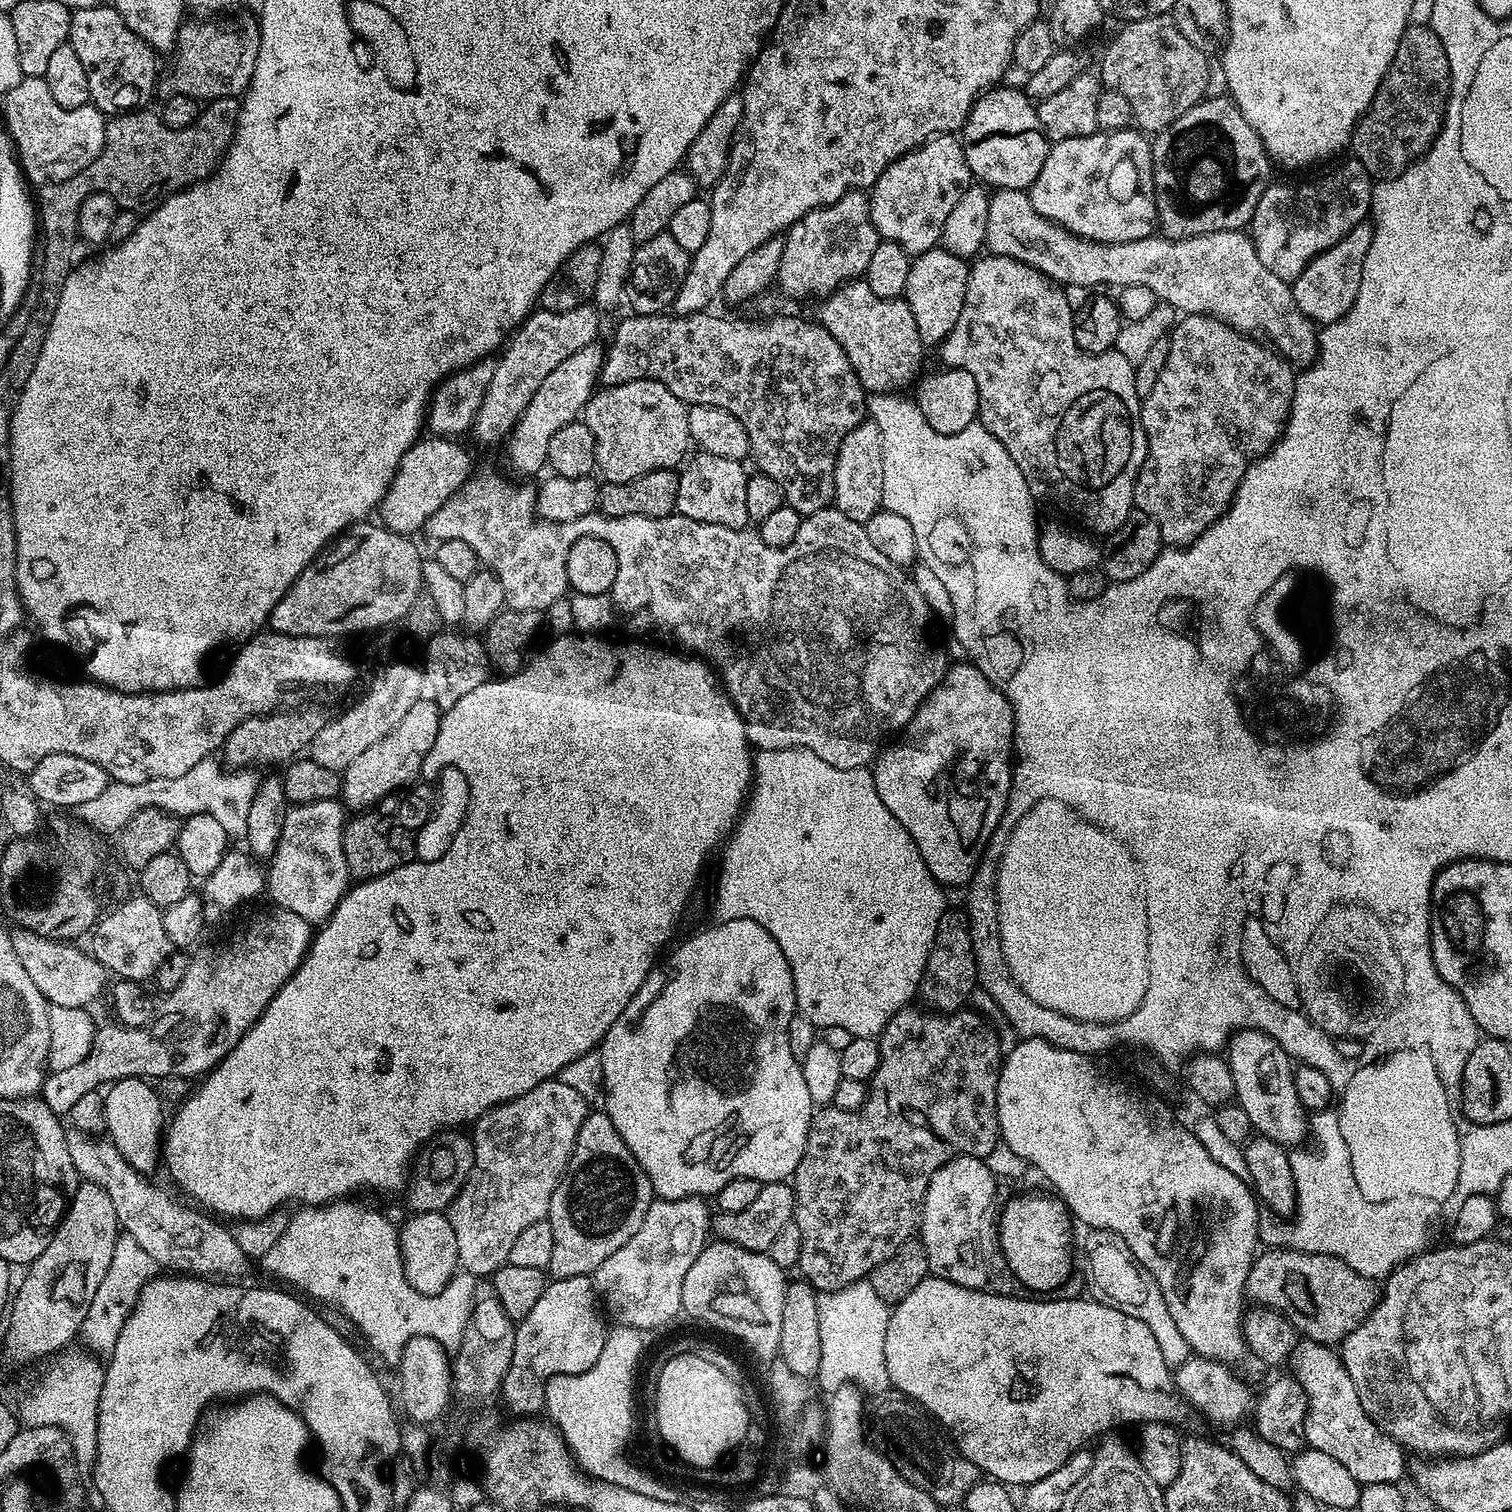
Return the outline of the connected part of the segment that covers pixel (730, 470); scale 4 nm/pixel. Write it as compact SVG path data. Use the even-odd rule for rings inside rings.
M705 452L694 456L683 465L684 472L679 473L676 512L698 522L717 524L726 528L747 529L750 524L746 514L746 482L749 473L744 472L745 465L739 460L718 458Z

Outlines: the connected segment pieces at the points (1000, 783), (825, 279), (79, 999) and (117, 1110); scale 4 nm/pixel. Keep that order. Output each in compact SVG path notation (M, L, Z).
M963 662L964 664L953 663L944 673L940 685L928 696L927 700L920 705L920 709L914 714L912 723L908 725L903 733L904 741L901 744L892 744L888 749L881 751L875 757L874 767L871 769L872 777L876 783L876 793L878 798L890 810L890 814L900 825L911 834L912 840L916 843L916 848L920 851L920 856L924 859L924 864L930 870L930 874L936 879L936 883L941 886L948 884L964 884L976 872L976 863L980 860L980 855L984 852L984 847L988 844L988 839L997 835L1000 827L1000 820L1003 818L1004 810L1008 804L1008 791L1014 785L1014 749L1012 747L1012 726L1014 717L1012 708L1008 704L1008 699L997 690L996 685L991 684L984 675L976 669L975 664Z
M853 190L838 198L838 202L815 208L792 224L784 239L775 283L796 300L829 296L841 284L863 277L880 241L870 218L868 196L863 191Z
M16 928L14 932L14 943L18 962L26 969L34 986L42 990L49 1005L57 1004L63 1008L87 1009L104 992L104 983L110 980L110 973L103 968L87 951L84 952L72 942L62 940L48 940L44 936L34 934L25 928Z
M126 1077L107 1085L104 1097L104 1127L106 1136L117 1148L118 1153L134 1168L136 1172L148 1174L162 1164L162 1141L166 1131L166 1112L160 1105L160 1096L151 1088L153 1086L147 1079Z

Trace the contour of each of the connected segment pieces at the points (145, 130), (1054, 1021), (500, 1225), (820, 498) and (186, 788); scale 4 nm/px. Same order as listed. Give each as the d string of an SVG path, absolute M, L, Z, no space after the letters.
M232 96L207 101L196 122L185 128L168 128L157 113L155 116L149 110L121 112L111 117L104 126L104 148L95 162L82 175L45 184L39 189L38 204L43 206L44 215L38 218L38 228L48 228L48 256L60 256L60 252L64 252L64 232L77 232L76 212L86 195L84 179L88 179L92 192L104 192L121 209L137 214L151 212L166 193L179 192L198 180L207 180L204 175L204 128L208 128L208 148L229 144L232 138L224 120L236 123L232 108L240 108L240 100L232 104Z
M976 924L972 930L972 950L976 954L976 978L979 987L988 988L990 995L996 999L996 1004L1004 1008L1004 1016L1017 1028L1024 1038L1033 1040L1045 1040L1053 1044L1060 1042L1060 1048L1072 1048L1075 1052L1083 1052L1086 1046L1086 1054L1096 1054L1100 1040L1104 1035L1109 1035L1110 1028L1107 1024L1088 1022L1085 1024L1072 1024L1072 1020L1064 1020L1064 1016L1052 1016L1052 1012L1044 1012L1044 1008L1036 1008L1036 1004L1028 1004L1016 988L1012 988L1012 980L1008 980L1008 972L1004 972L1004 964L1000 964L1000 948L996 948L996 928L992 924Z
M553 1078L544 1080L534 1086L534 1090L518 1098L494 1106L474 1121L470 1139L476 1145L476 1165L472 1167L468 1181L446 1210L458 1240L459 1267L463 1271L477 1278L491 1277L493 1272L508 1263L510 1246L514 1246L518 1234L522 1234L526 1226L548 1218L550 1198L554 1198L554 1190L568 1169L578 1130L588 1117L589 1111L589 1101L584 1100L578 1090L573 1090L566 1086L566 1082Z
M711 311L691 312L689 316L679 314L661 314L658 316L638 316L628 314L628 317L616 328L612 341L607 341L602 370L600 371L600 384L625 384L635 380L653 380L662 382L670 394L677 396L681 402L689 406L694 404L705 404L706 406L718 406L718 410L726 410L726 414L732 414L740 420L746 434L748 435L748 451L751 463L756 463L761 473L769 476L778 484L784 495L784 503L789 508L798 510L801 517L814 514L818 510L829 507L833 503L835 494L834 468L835 458L839 452L840 443L846 434L850 433L856 426L866 419L866 393L860 379L854 374L850 366L850 358L838 346L838 342L819 322L810 324L806 320L799 320L796 316L776 316L765 324L748 324L734 320L723 320L720 316L711 316Z
M208 757L192 766L178 778L154 778L132 784L109 783L98 798L82 802L74 809L74 816L81 824L88 825L101 834L118 834L143 808L161 809L177 818L206 813L220 823L230 838L245 837L248 833L250 805L257 793L259 779L250 770L224 770L215 757Z

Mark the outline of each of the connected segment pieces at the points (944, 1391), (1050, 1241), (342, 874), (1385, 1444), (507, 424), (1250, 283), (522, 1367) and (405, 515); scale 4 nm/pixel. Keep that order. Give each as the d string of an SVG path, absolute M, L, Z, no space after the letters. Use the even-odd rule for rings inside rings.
M931 1274L918 1282L918 1286L914 1286L914 1290L910 1290L910 1294L906 1294L906 1298L902 1298L902 1302L891 1309L886 1326L884 1368L888 1372L891 1387L905 1392L911 1400L916 1401L947 1433L957 1450L970 1462L974 1462L974 1466L978 1466L985 1477L1009 1486L1027 1486L1038 1482L1038 1478L1046 1478L1046 1474L1058 1470L1062 1462L1081 1451L1087 1445L1084 1444L1087 1440L1094 1439L1099 1432L1115 1424L1130 1424L1133 1420L1143 1422L1148 1416L1162 1416L1162 1410L1172 1406L1174 1392L1173 1373L1166 1358L1162 1358L1162 1350L1158 1350L1154 1334L1150 1334L1146 1322L1138 1322L1138 1318L1130 1318L1130 1314L1122 1314L1122 1310L1114 1310L1091 1298L1019 1300L1017 1296L999 1296L991 1290L958 1286Z
M1052 1194L1048 1196L1016 1196L1013 1200L1008 1200L1004 1204L1004 1209L999 1209L998 1212L998 1235L999 1235L999 1249L1004 1253L1006 1262L1010 1266L1010 1270L1022 1281L1026 1287L1036 1294L1049 1294L1058 1287L1066 1284L1068 1276L1074 1272L1072 1266L1072 1224L1074 1225L1073 1217L1070 1215L1068 1207L1065 1206L1063 1200L1059 1196Z
M339 799L293 804L289 807L284 814L282 834L276 843L276 853L270 858L269 864L272 865L266 868L266 892L267 895L272 895L272 904L275 907L294 911L313 926L319 926L332 917L338 902L350 887L346 854L342 850L345 823L346 809Z
M1305 1339L1299 1341L1292 1351L1291 1364L1296 1371L1293 1372L1294 1378L1307 1397L1302 1430L1305 1445L1342 1462L1342 1466L1346 1466L1347 1472L1361 1486L1378 1482L1400 1484L1406 1476L1405 1449L1382 1432L1362 1410L1353 1379L1341 1362L1339 1353L1329 1345Z
M591 303L566 312L533 311L507 341L506 347L503 349L504 357L495 361L493 378L488 383L484 401L476 415L476 422L470 429L471 435L476 435L484 444L496 444L499 440L501 443L518 422L522 410L526 410L530 398L534 398L534 390L538 390L538 386L542 386L542 378L546 378L546 374L550 374L550 370L556 369L558 362L566 362L566 358L570 358L570 354L574 354L574 350L582 350L582 346L593 343L597 339L596 331L600 328L600 318L602 318L601 313Z
M1002 188L990 196L990 210L986 214L987 251L994 256L1013 256L1060 286L1072 288L1096 288L1099 284L1113 284L1116 290L1132 286L1147 286L1159 301L1166 301L1179 313L1185 315L1213 316L1245 334L1268 330L1271 343L1277 352L1293 367L1303 370L1316 360L1318 332L1313 321L1303 316L1294 305L1291 285L1281 275L1274 275L1258 258L1251 237L1241 229L1214 229L1182 240L1170 240L1164 236L1151 235L1134 242L1099 244L1096 240L1084 240L1080 236L1059 228L1042 218L1032 205L1032 197L1018 188Z
M589 1276L549 1281L530 1314L517 1323L514 1354L500 1391L507 1408L516 1416L532 1416L543 1409L540 1385L550 1377L590 1370L602 1354L608 1326L604 1324L595 1283Z
M421 438L412 445L412 448L402 458L386 494L380 499L378 516L381 516L379 519L382 521L383 527L392 532L419 533L423 529L424 523L430 518L430 514L438 511L455 492L459 492L464 487L464 483L470 479L474 472L472 456L462 445L456 443L460 442L453 442L448 438Z

